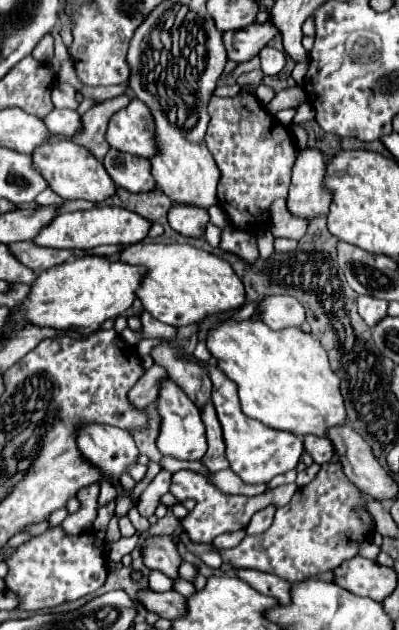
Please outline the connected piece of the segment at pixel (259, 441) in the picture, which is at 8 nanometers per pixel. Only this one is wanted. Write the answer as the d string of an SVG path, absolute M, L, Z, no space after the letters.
M217 367L209 369L209 377L213 381L211 401L217 409L217 417L223 427L229 469L237 473L245 483L269 483L275 475L295 469L303 453L303 441L293 433L279 433L279 429L267 429L265 425L259 425L259 421L247 417L241 411L235 383L227 379Z

